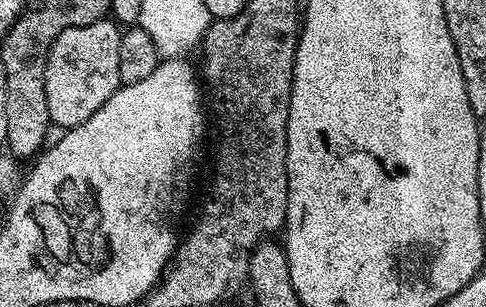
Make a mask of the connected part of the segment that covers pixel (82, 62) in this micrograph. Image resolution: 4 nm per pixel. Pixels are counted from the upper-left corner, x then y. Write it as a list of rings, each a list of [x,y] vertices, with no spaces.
[[[103,17],[92,25],[66,27],[52,41],[44,69],[44,97],[48,97],[50,122],[55,128],[69,129],[88,121],[118,91],[121,36],[119,24]]]

